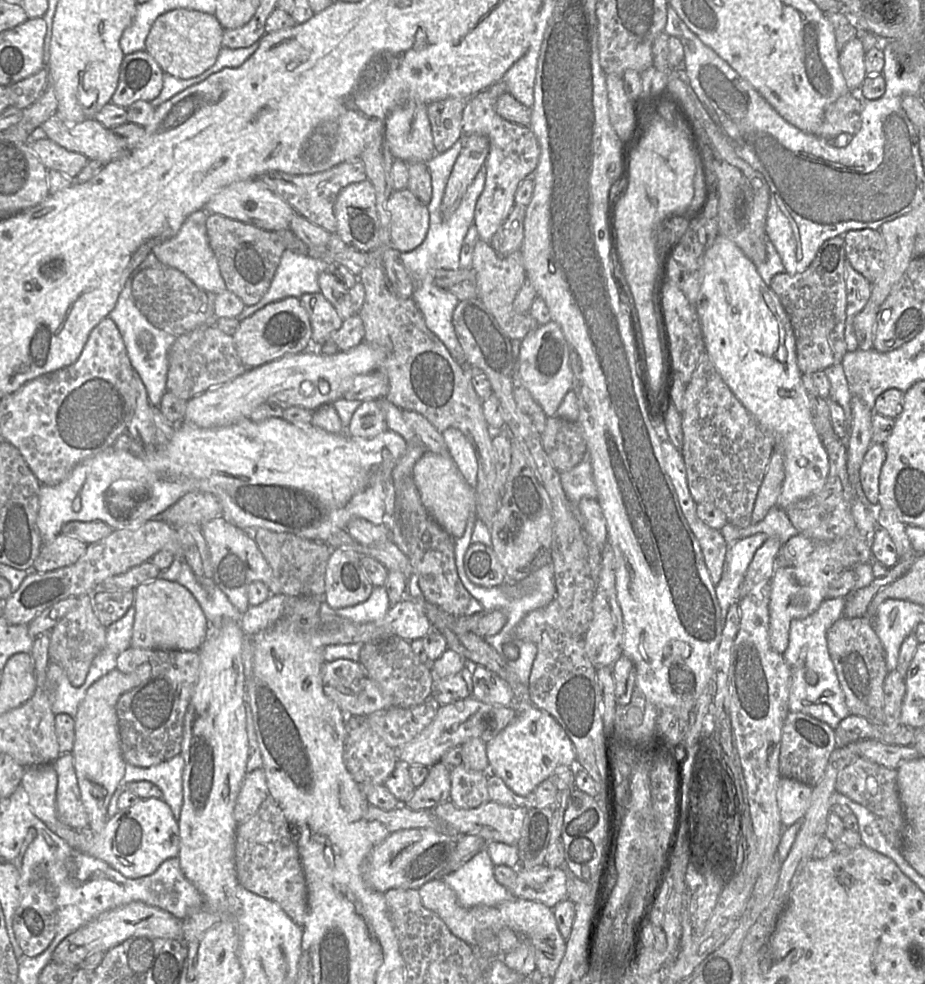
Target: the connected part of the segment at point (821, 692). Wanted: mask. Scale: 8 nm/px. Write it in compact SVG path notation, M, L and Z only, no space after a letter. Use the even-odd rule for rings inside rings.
M844 597L824 599L810 616L793 619L790 623L789 643L782 653L791 670L789 711L810 715L832 729L836 729L840 721L851 714L830 658L826 636L828 629L843 616L844 605Z

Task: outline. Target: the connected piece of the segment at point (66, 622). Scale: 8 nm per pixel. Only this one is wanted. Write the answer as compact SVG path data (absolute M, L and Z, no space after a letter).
M88 594L79 596L77 605L50 631L48 648L50 662L56 662L62 666L73 686L82 686L93 659L105 645L106 633L106 627L102 625L94 612L93 596Z

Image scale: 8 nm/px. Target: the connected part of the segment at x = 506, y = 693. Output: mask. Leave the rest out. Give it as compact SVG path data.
M481 665L472 667L473 697L494 706L514 704L513 691L504 679Z

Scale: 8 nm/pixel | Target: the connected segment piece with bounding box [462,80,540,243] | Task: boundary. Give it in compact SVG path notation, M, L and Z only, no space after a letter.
M503 80L478 92L466 100L462 117L463 135L482 134L487 136L490 142L489 153L484 162L485 185L474 212L478 236L488 243L507 219L515 204L515 193L519 184L527 176L532 176L540 156L540 146L532 129L506 120L496 112L497 99L505 92L508 92L508 87Z

